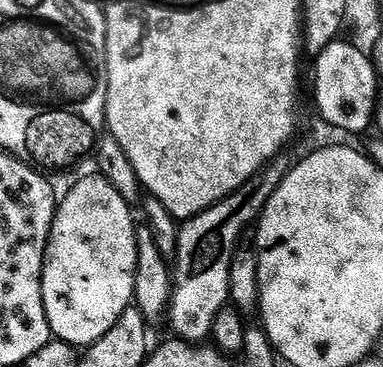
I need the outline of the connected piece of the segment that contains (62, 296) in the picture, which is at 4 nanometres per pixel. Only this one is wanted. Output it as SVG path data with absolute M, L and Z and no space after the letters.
M93 173L93 175L86 176L85 179L78 180L69 189L68 196L65 199L63 196L59 200L56 216L52 222L52 232L48 238L48 248L44 254L44 308L52 334L59 342L71 343L77 349L87 349L93 343L97 343L115 325L125 309L133 306L136 294L136 229L138 223L137 220L132 220L132 215L134 215L133 208L129 207L122 193L118 193L118 189L114 189L114 185L110 185L110 181L106 181L99 173Z

